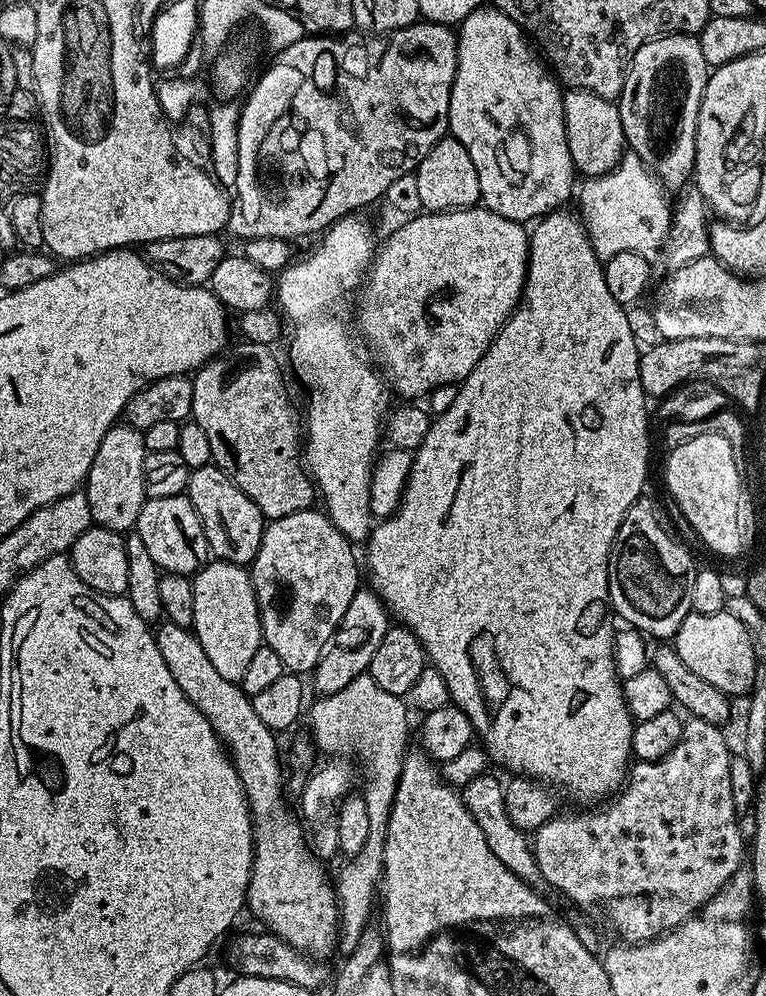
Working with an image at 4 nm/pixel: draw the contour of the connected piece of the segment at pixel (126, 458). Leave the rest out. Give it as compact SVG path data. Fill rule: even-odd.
M117 422L108 429L106 438L98 446L98 454L94 454L94 462L88 471L86 491L88 494L88 513L92 515L93 525L109 528L121 534L135 529L138 514L142 514L142 506L146 499L144 495L144 433L133 428L127 422Z

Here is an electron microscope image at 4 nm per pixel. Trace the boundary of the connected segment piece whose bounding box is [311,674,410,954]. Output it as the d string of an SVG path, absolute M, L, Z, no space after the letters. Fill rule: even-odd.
M362 675L354 678L348 686L342 686L329 696L320 696L317 704L312 708L312 732L315 743L321 748L324 747L328 754L336 754L341 748L344 752L349 752L352 756L360 756L360 768L364 771L364 789L362 795L366 802L367 821L370 822L370 832L366 834L366 842L362 842L362 850L358 850L356 856L351 857L350 862L344 862L340 868L340 873L334 876L334 891L336 893L336 910L338 913L338 948L341 953L352 952L358 946L365 928L369 925L368 914L372 910L372 896L374 895L380 880L380 874L384 871L384 835L388 829L388 819L396 786L400 781L400 771L402 762L406 755L408 744L408 712L410 708L401 697L389 694L387 690L382 690L374 678Z

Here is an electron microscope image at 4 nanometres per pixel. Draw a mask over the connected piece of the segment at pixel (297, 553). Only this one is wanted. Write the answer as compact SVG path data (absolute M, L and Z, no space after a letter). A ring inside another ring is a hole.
M306 507L294 514L267 521L262 542L258 546L258 554L250 565L264 644L274 650L278 658L282 658L285 669L292 674L311 673L319 662L328 639L339 628L342 614L346 614L346 606L350 606L350 598L354 598L354 594L362 587L362 568L361 565L360 568L356 565L356 556L352 553L353 541L346 539L323 511L312 511L311 507Z

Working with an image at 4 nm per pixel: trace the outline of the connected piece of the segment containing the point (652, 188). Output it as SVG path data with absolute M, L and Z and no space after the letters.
M625 151L616 168L583 182L585 184L581 183L578 188L578 215L584 221L597 258L603 262L614 258L614 254L622 254L622 250L652 258L655 252L657 255L661 251L672 221L673 205L670 200L668 204L669 193L664 185L653 176L638 154Z

